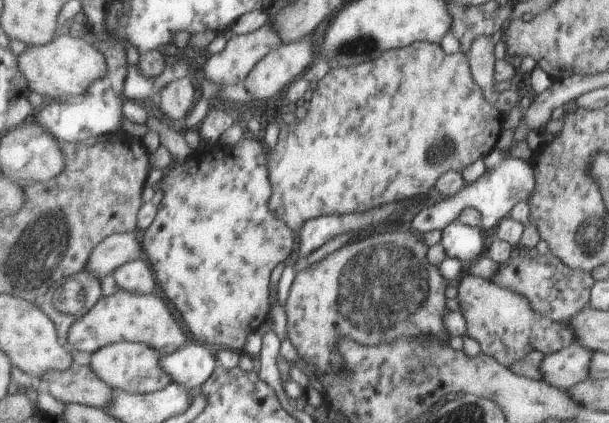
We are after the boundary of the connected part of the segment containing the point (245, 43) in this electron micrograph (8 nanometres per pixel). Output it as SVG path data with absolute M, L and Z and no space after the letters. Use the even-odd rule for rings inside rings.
M266 21L262 27L249 34L233 34L232 38L227 40L222 52L213 54L211 57L206 57L206 61L202 65L202 68L199 69L197 77L210 80L222 87L238 84L238 82L243 82L261 58L264 58L271 50L278 50L281 44L278 32L274 30L274 26L270 22Z

